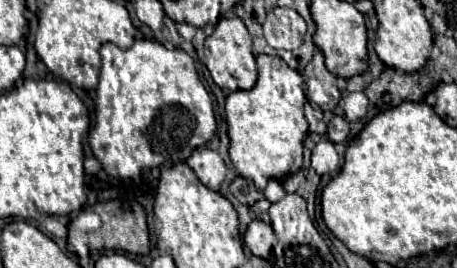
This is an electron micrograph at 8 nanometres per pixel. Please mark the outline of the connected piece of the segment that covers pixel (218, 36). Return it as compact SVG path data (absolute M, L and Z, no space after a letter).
M222 17L214 33L206 37L206 67L218 87L224 91L252 89L256 83L256 61L252 55L252 37L240 17Z

